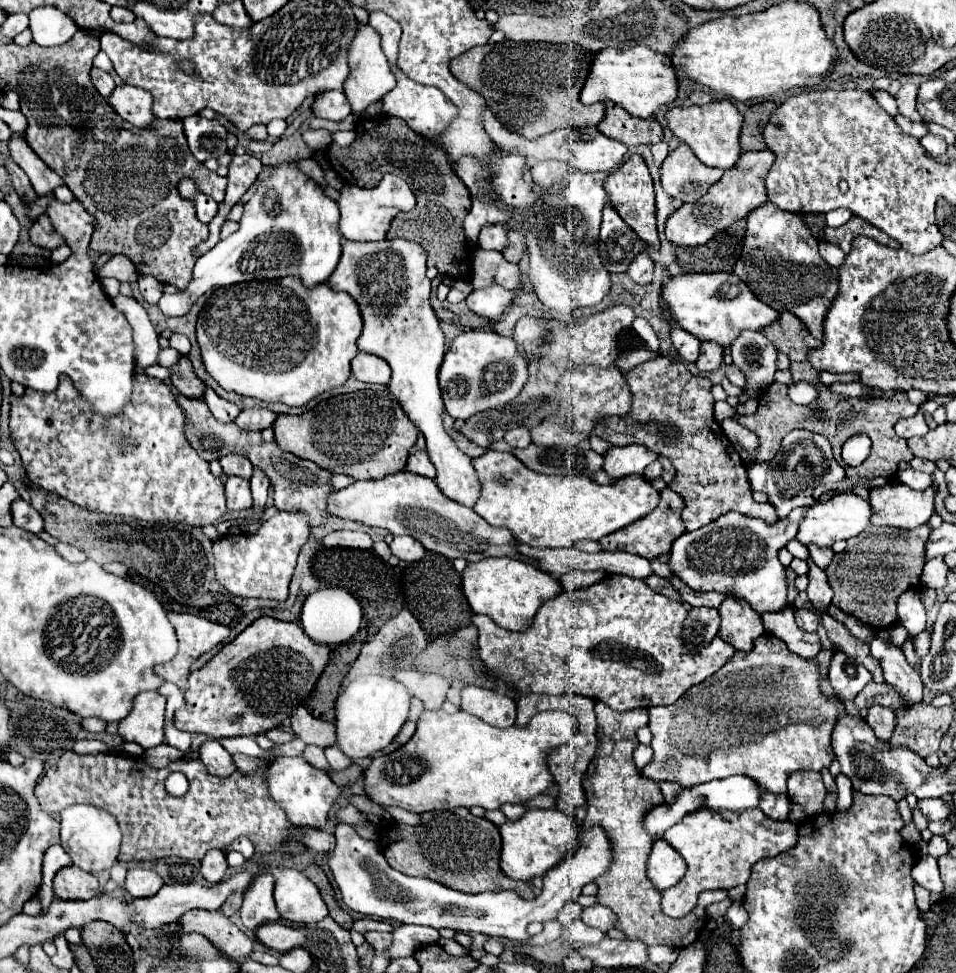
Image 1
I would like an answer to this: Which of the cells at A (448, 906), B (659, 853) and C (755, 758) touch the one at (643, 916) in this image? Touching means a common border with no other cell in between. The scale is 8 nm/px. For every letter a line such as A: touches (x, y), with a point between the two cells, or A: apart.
A: touches (611, 843)
B: touches (646, 869)
C: touches (648, 777)

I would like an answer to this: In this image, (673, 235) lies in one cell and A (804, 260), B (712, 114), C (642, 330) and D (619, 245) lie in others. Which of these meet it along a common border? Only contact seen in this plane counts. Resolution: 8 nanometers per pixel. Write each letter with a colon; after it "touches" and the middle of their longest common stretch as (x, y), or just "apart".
A: touches (756, 209)
B: touches (735, 164)
C: apart
D: apart

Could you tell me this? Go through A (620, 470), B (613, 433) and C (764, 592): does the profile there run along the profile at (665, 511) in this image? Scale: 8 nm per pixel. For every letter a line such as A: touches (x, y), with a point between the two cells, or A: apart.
A: apart
B: touches (684, 505)
C: touches (674, 540)

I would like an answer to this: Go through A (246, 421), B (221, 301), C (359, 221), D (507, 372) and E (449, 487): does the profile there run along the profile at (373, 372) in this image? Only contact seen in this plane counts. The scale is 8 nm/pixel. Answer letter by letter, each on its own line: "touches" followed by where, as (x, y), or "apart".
A: apart
B: touches (350, 362)
C: apart
D: apart
E: touches (384, 360)

